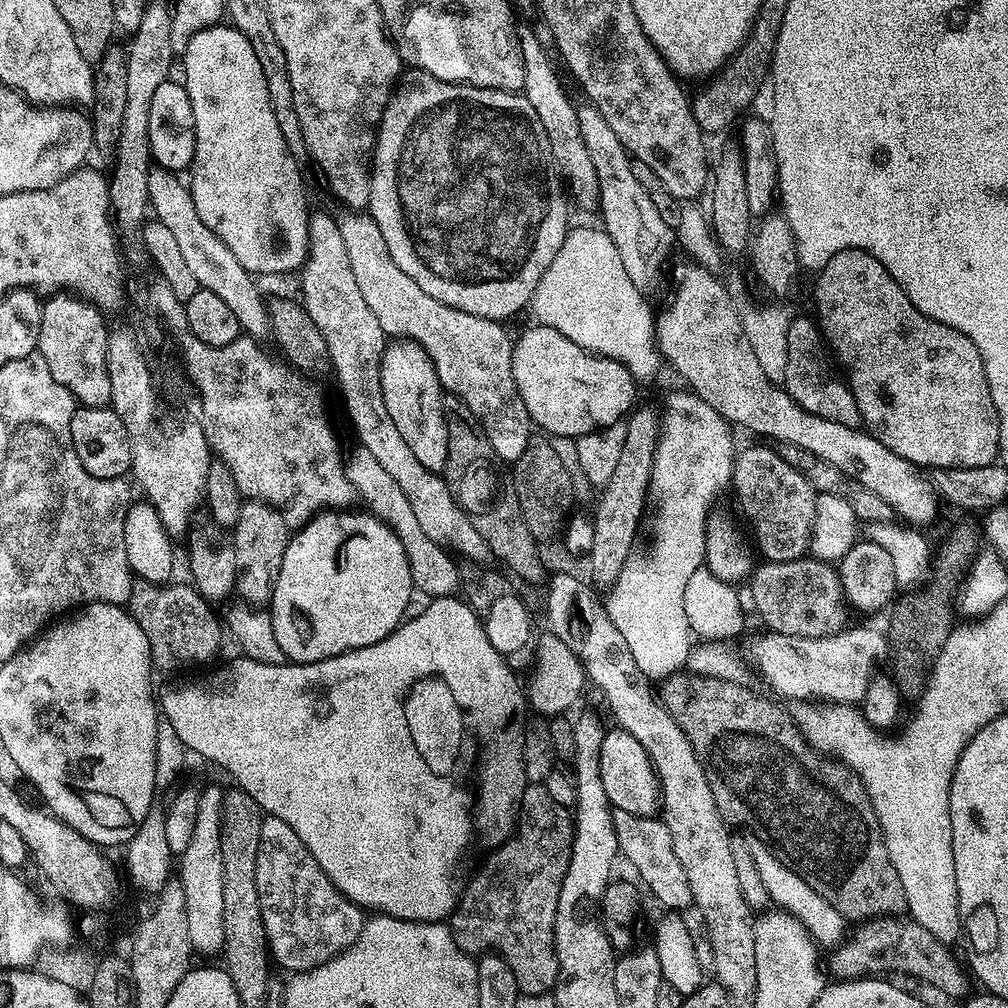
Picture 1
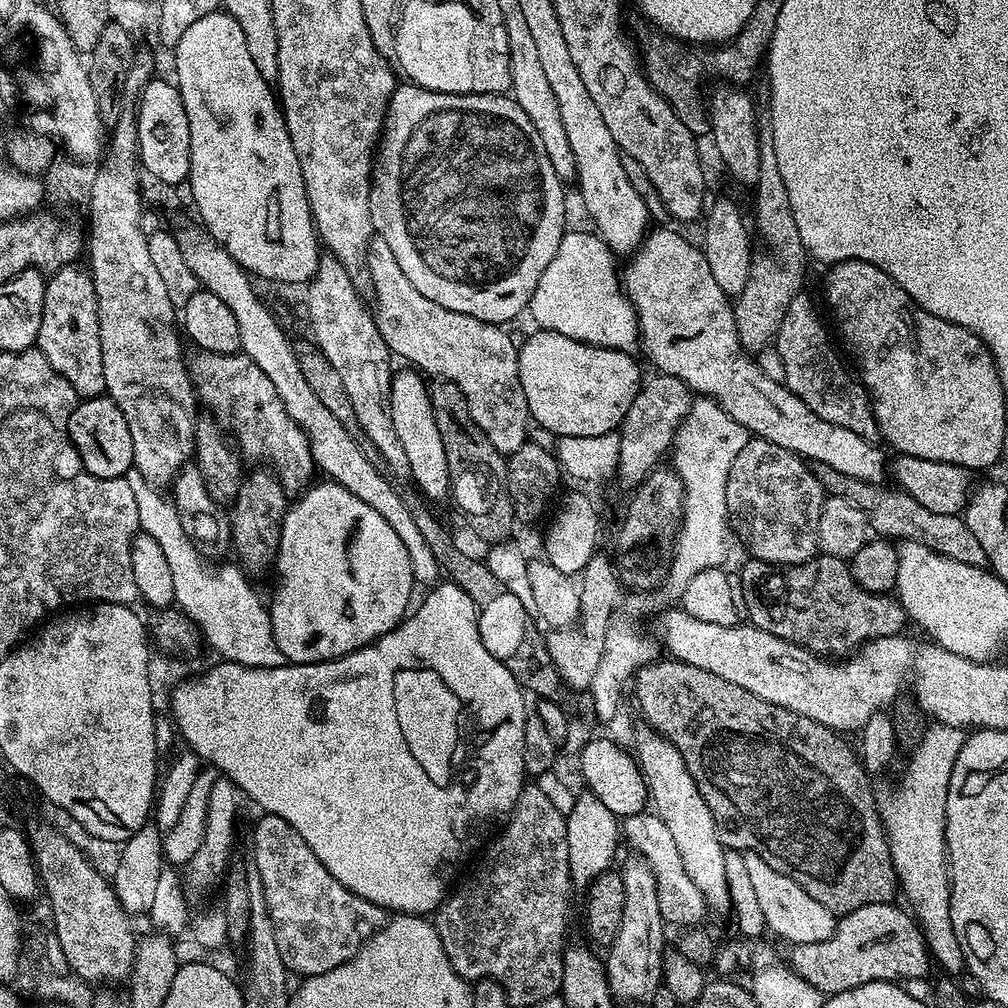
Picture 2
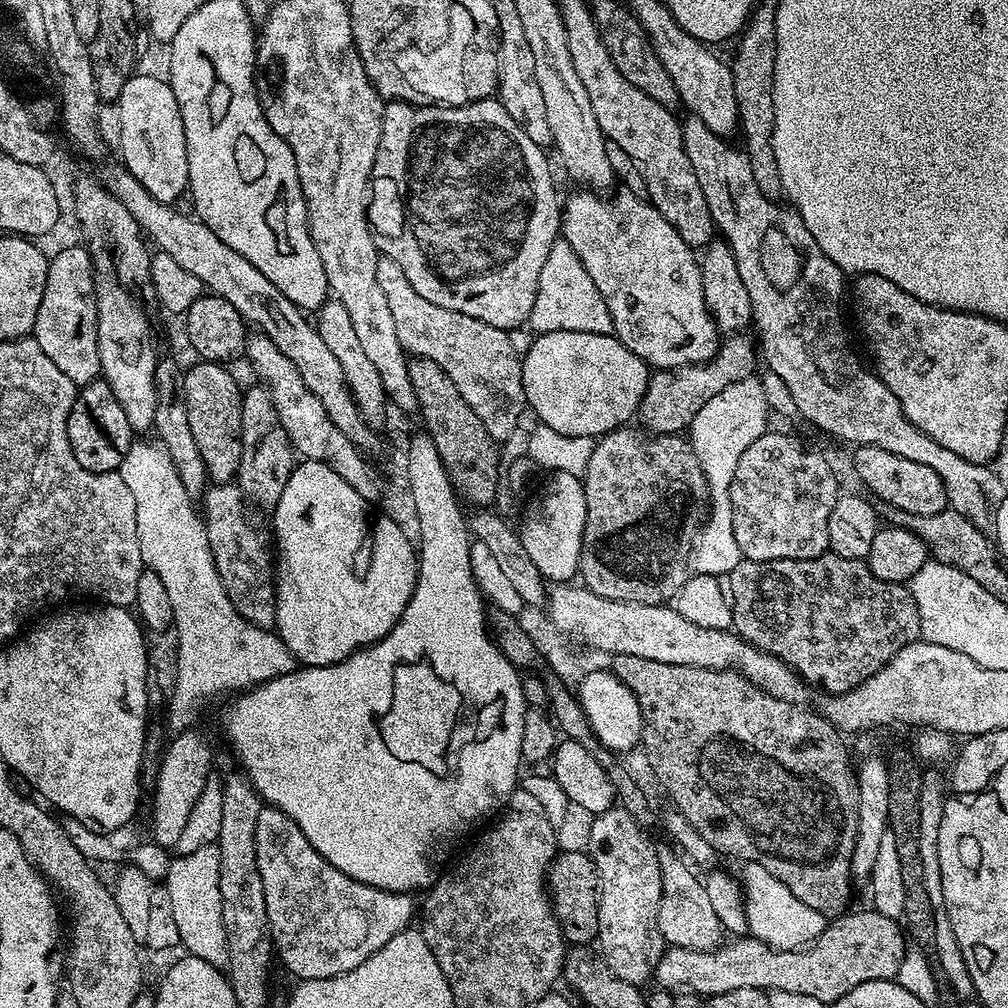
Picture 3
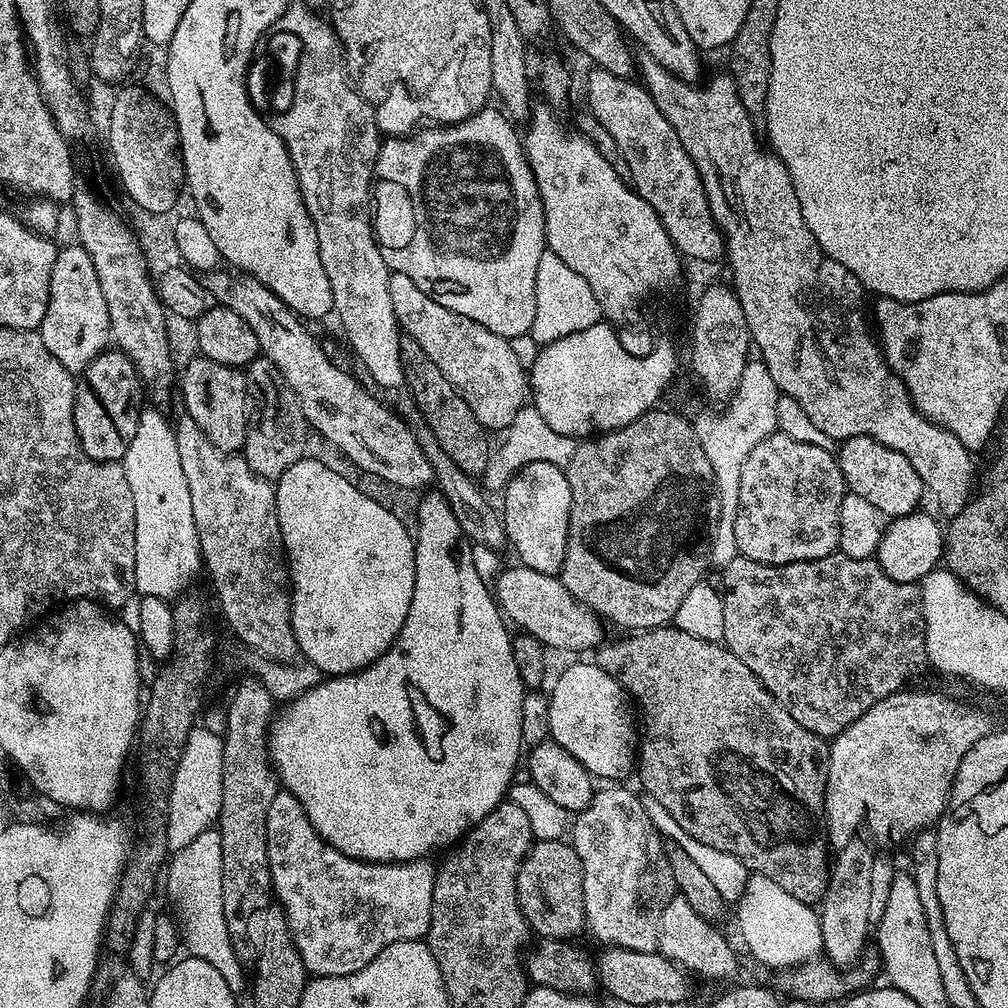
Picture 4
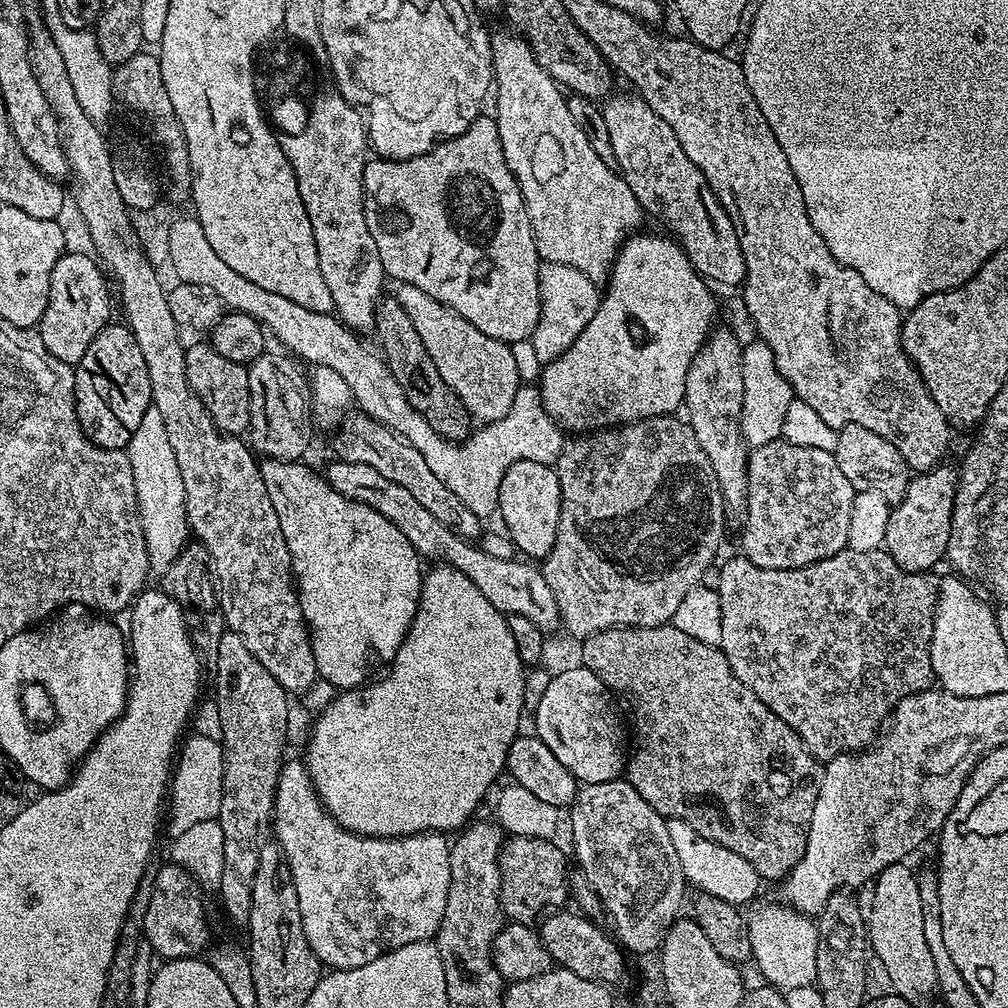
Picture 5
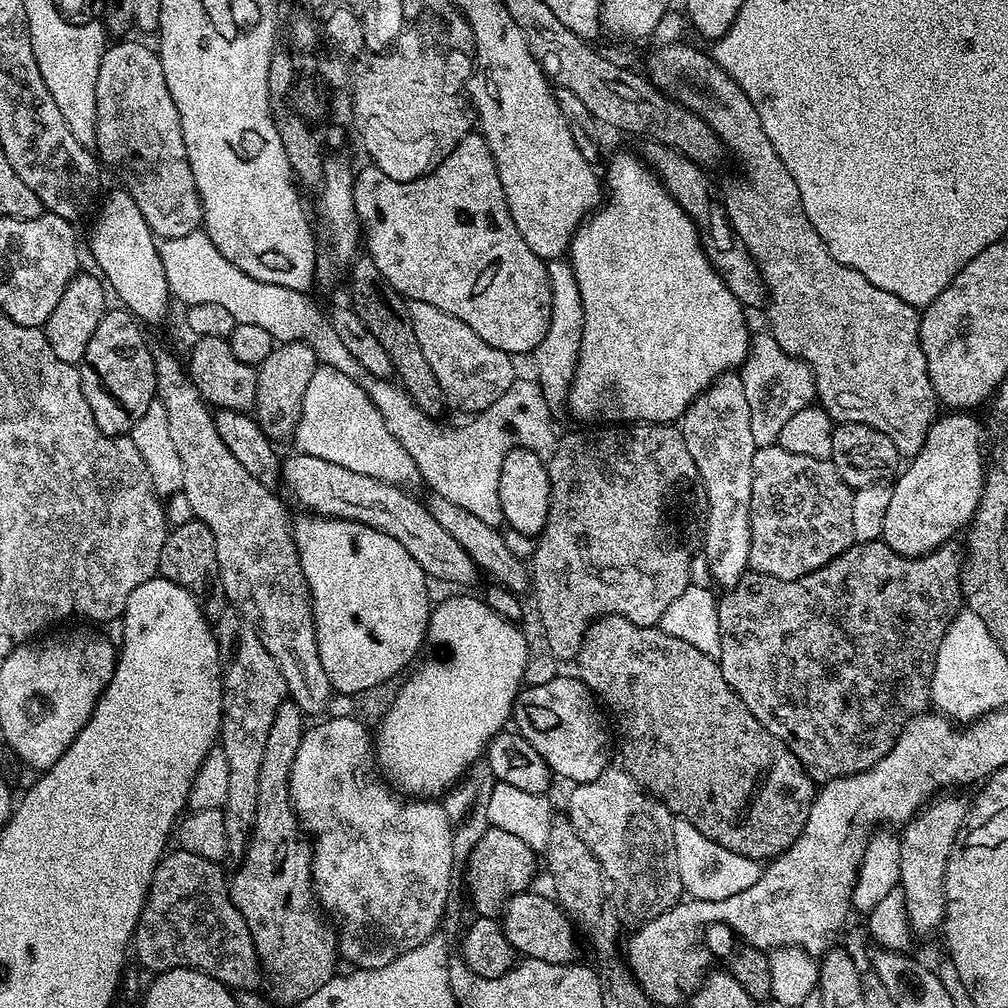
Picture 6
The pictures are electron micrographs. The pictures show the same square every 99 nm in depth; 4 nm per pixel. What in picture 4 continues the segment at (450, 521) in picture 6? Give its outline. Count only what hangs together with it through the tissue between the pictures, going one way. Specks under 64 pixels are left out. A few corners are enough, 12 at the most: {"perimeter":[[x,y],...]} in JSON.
{"perimeter":[[247,274],[203,277],[308,427],[368,476],[433,483],[408,425]]}

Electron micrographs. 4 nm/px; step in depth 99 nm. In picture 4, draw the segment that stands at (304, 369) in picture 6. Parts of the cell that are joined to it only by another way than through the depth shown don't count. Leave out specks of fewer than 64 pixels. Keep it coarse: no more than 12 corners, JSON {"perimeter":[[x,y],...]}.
{"perimeter":[[264,356],[246,366],[254,405],[244,461],[263,480],[305,459],[310,429]]}

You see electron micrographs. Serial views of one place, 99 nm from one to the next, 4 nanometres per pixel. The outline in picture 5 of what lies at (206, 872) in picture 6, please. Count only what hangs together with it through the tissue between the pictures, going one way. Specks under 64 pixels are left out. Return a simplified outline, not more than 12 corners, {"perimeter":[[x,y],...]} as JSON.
{"perimeter":[[182,865],[152,876],[144,940],[164,962],[203,953],[205,889]]}

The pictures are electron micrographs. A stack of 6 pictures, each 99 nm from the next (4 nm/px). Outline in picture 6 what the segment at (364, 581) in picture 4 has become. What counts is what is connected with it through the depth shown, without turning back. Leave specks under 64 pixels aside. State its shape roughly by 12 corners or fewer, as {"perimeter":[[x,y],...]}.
{"perimeter":[[304,516],[292,537],[333,693],[399,677],[430,580],[402,542]]}

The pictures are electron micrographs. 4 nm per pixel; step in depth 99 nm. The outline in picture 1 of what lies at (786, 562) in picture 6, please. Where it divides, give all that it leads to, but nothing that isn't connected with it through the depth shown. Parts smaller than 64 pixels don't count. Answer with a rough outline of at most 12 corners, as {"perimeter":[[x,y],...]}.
{"perimeter":[[744,448],[731,491],[765,561],[809,551],[817,491],[779,451]]}

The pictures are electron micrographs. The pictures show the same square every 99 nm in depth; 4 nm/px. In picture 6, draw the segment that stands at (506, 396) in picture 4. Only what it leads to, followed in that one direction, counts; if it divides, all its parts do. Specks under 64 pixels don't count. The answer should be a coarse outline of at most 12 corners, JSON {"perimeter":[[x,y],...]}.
{"perimeter":[[410,300],[418,346],[451,407],[485,412],[518,372],[466,322]]}

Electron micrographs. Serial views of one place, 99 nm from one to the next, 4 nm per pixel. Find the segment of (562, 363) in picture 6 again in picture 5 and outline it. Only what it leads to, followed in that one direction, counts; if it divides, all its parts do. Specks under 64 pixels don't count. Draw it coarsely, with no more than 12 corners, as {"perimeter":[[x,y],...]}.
{"perimeter":[[562,262],[538,270],[540,317],[530,337],[541,365],[586,330],[601,289]]}

